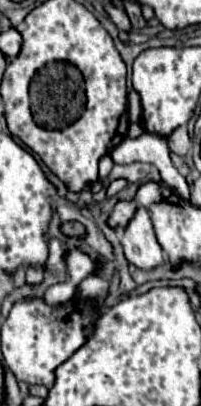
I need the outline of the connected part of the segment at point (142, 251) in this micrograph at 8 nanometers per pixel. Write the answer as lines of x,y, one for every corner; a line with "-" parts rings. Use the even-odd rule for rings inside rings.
144,206
136,208
136,214
128,222
122,234
122,250
130,264
142,270
152,270
164,262
162,248
154,236
150,214

